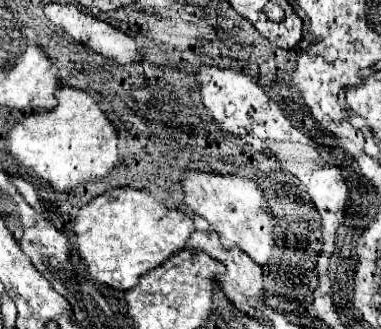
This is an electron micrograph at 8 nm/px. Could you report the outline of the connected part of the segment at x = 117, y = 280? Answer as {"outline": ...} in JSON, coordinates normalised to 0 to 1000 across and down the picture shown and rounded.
{"outline":[[[315,571],[310,596],[262,590],[205,638],[194,669],[205,790],[262,863],[299,881],[341,881],[367,833],[409,815],[446,772],[478,760],[509,705],[504,663],[357,571]]]}

